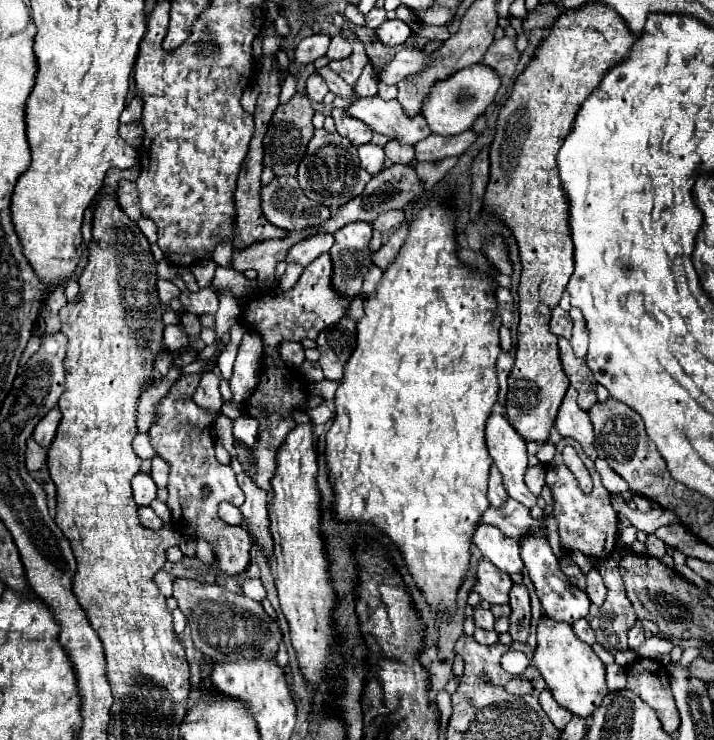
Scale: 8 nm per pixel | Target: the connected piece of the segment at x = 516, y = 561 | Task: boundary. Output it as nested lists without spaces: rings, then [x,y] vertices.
[[[479,525],[473,535],[473,543],[479,547],[483,557],[489,559],[497,569],[507,571],[509,575],[519,573],[523,569],[519,541],[505,537],[497,527]]]

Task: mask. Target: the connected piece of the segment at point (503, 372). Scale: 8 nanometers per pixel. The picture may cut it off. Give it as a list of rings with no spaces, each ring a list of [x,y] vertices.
[[[501,351],[497,359],[497,377],[499,377],[499,403],[505,409],[505,397],[507,397],[507,375],[513,367],[513,357],[511,353]]]

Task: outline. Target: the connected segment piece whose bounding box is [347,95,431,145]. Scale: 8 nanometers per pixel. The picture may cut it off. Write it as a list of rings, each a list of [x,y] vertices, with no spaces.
[[[379,95],[353,101],[347,107],[347,115],[363,121],[375,133],[387,135],[389,139],[397,139],[405,145],[415,145],[431,133],[423,115],[407,117],[397,99],[383,101]]]

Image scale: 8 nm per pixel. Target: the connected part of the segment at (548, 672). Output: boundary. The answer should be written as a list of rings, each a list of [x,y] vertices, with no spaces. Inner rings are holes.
[[[543,617],[537,627],[537,651],[533,657],[533,665],[541,671],[547,681],[547,689],[553,693],[555,701],[577,717],[591,717],[597,705],[601,705],[605,693],[609,691],[605,685],[605,665],[593,653],[593,649],[573,635],[571,625],[555,623]]]

